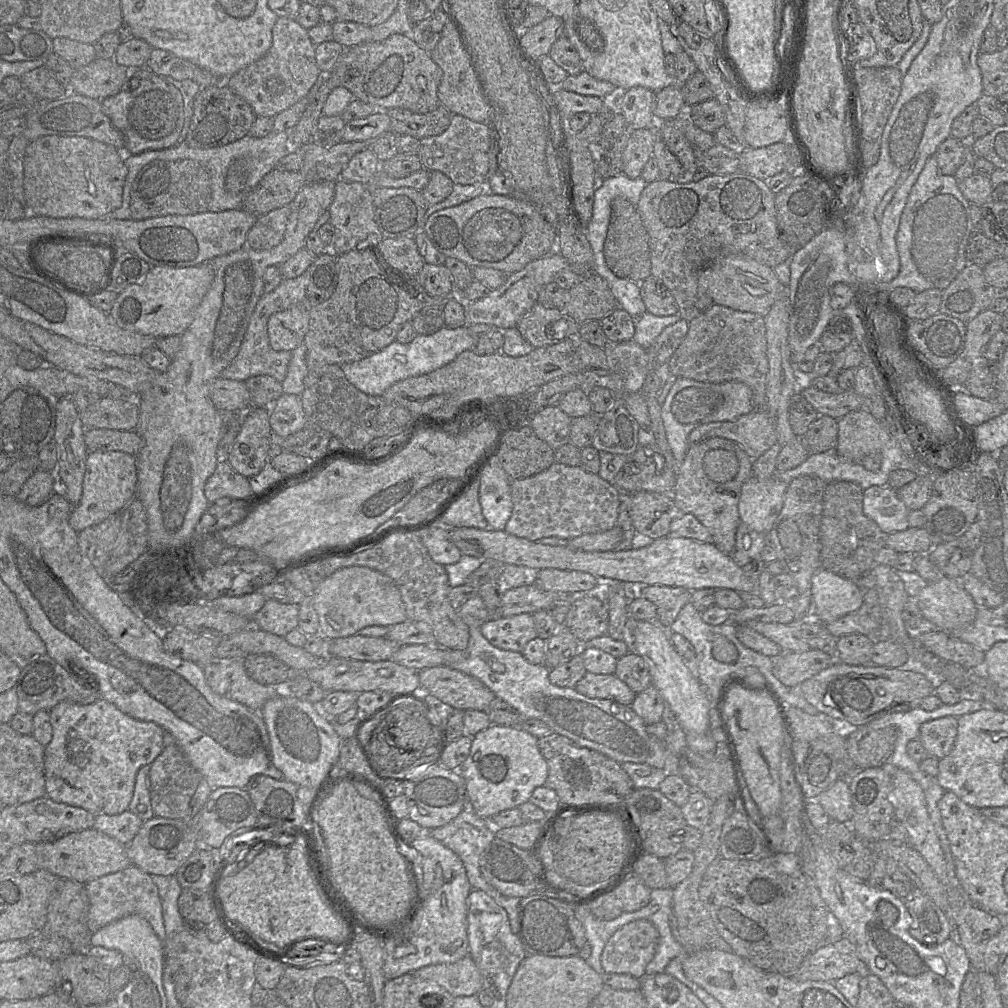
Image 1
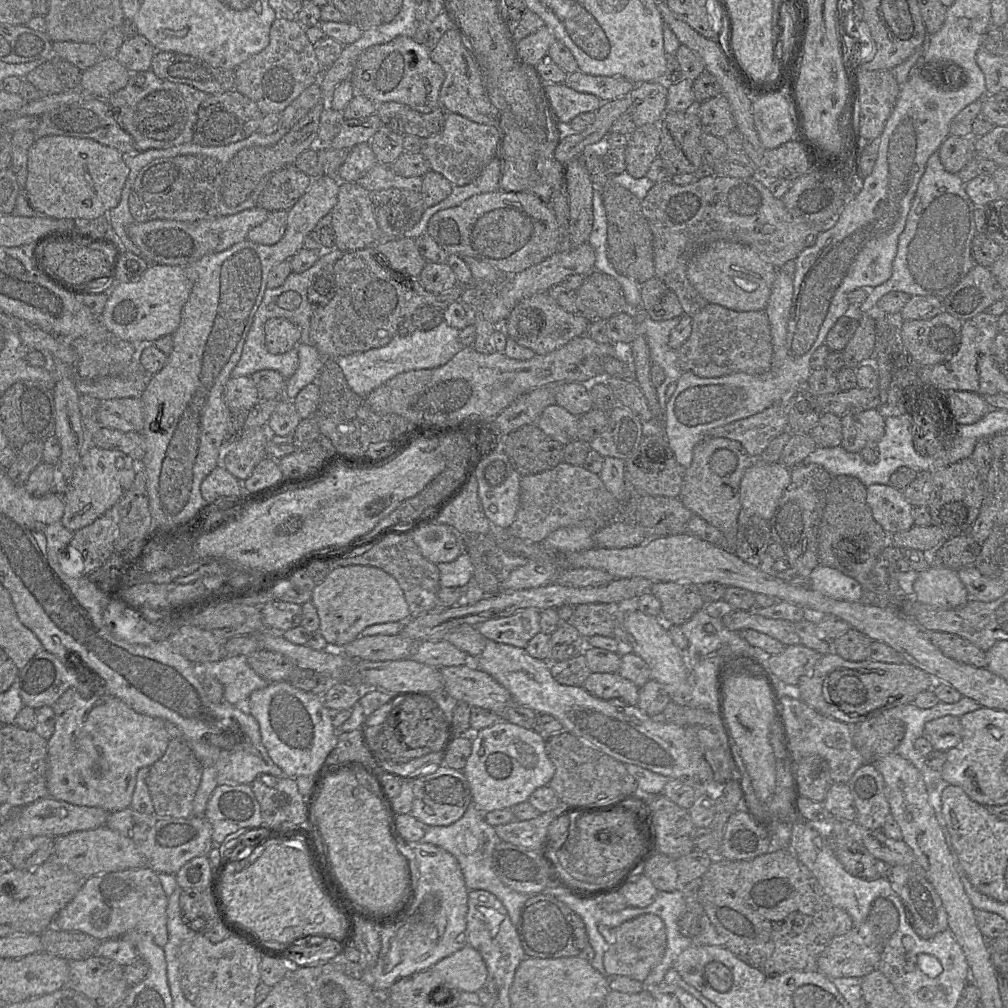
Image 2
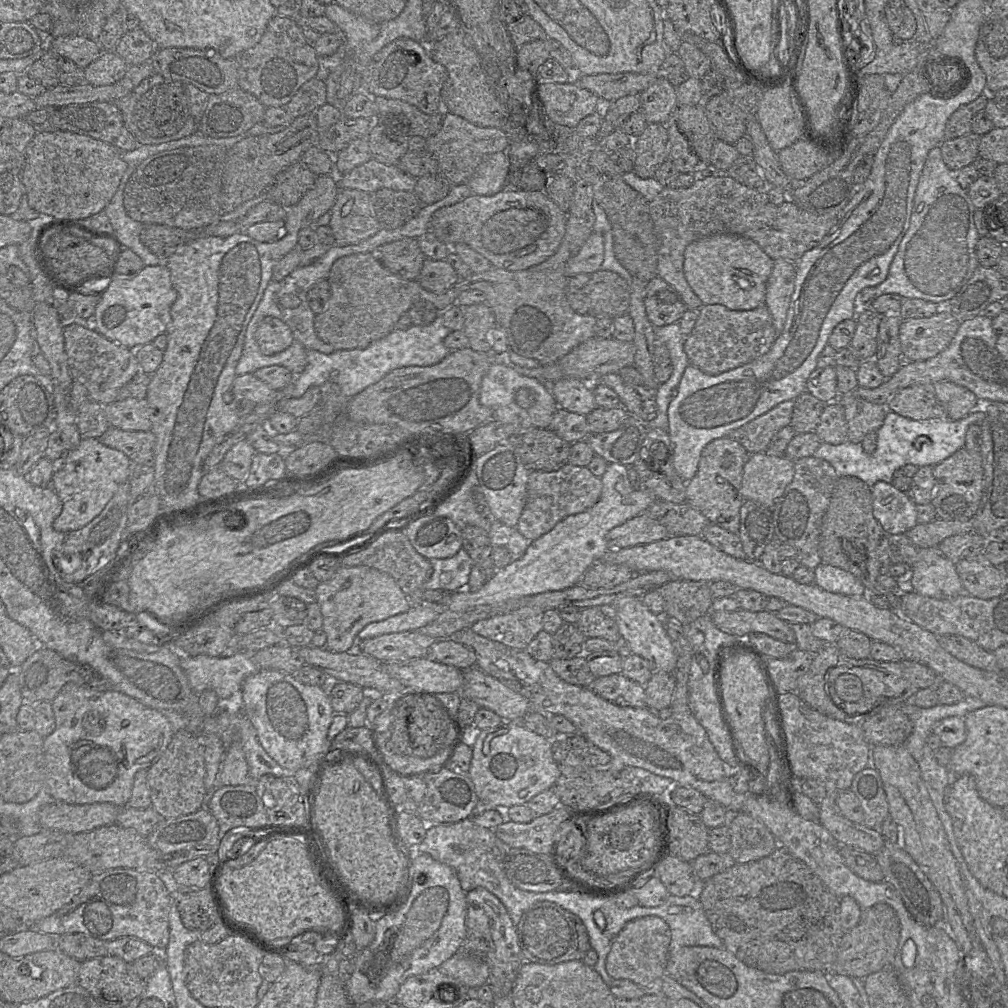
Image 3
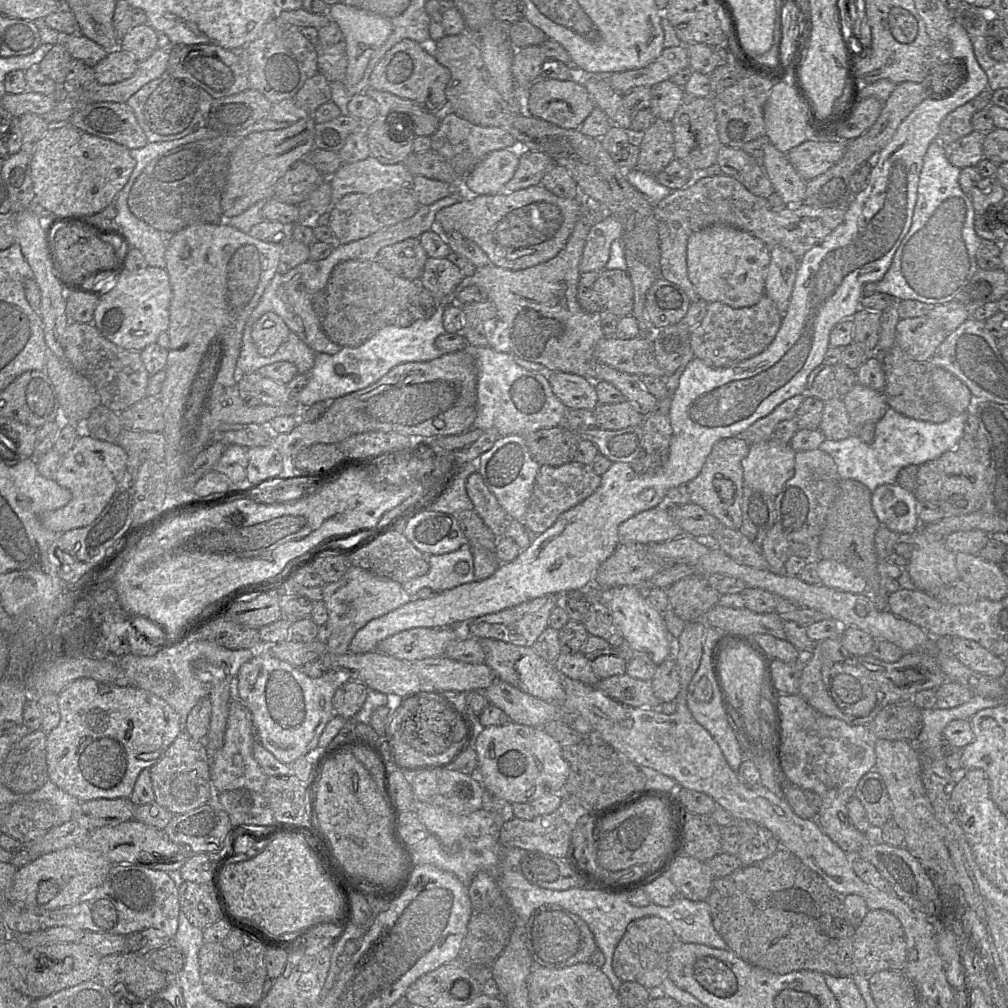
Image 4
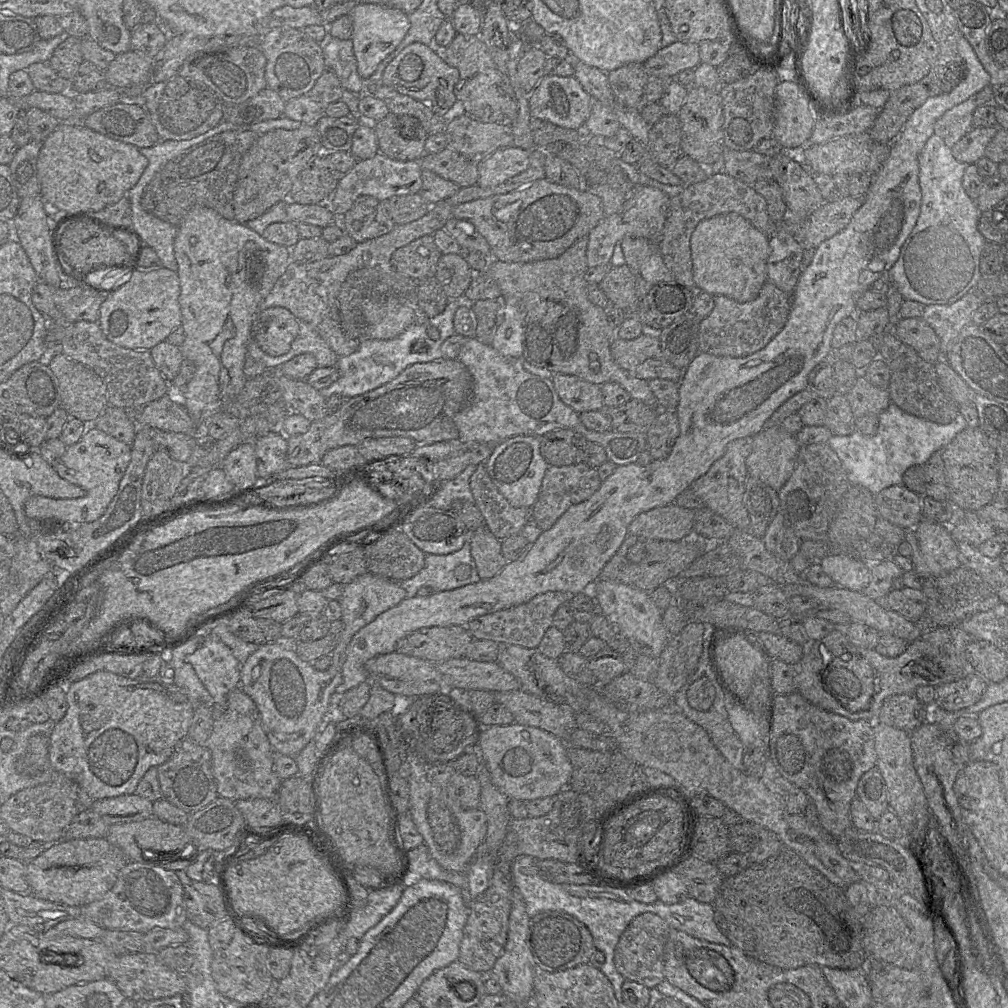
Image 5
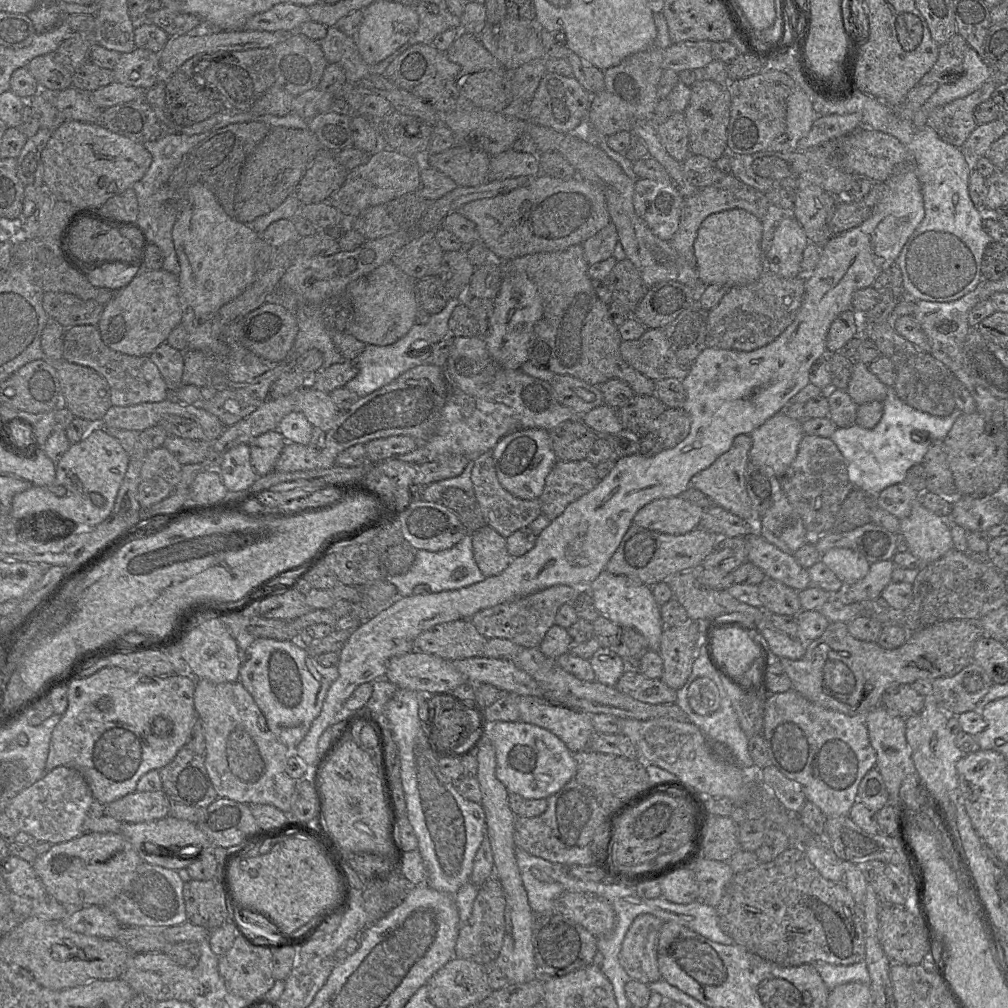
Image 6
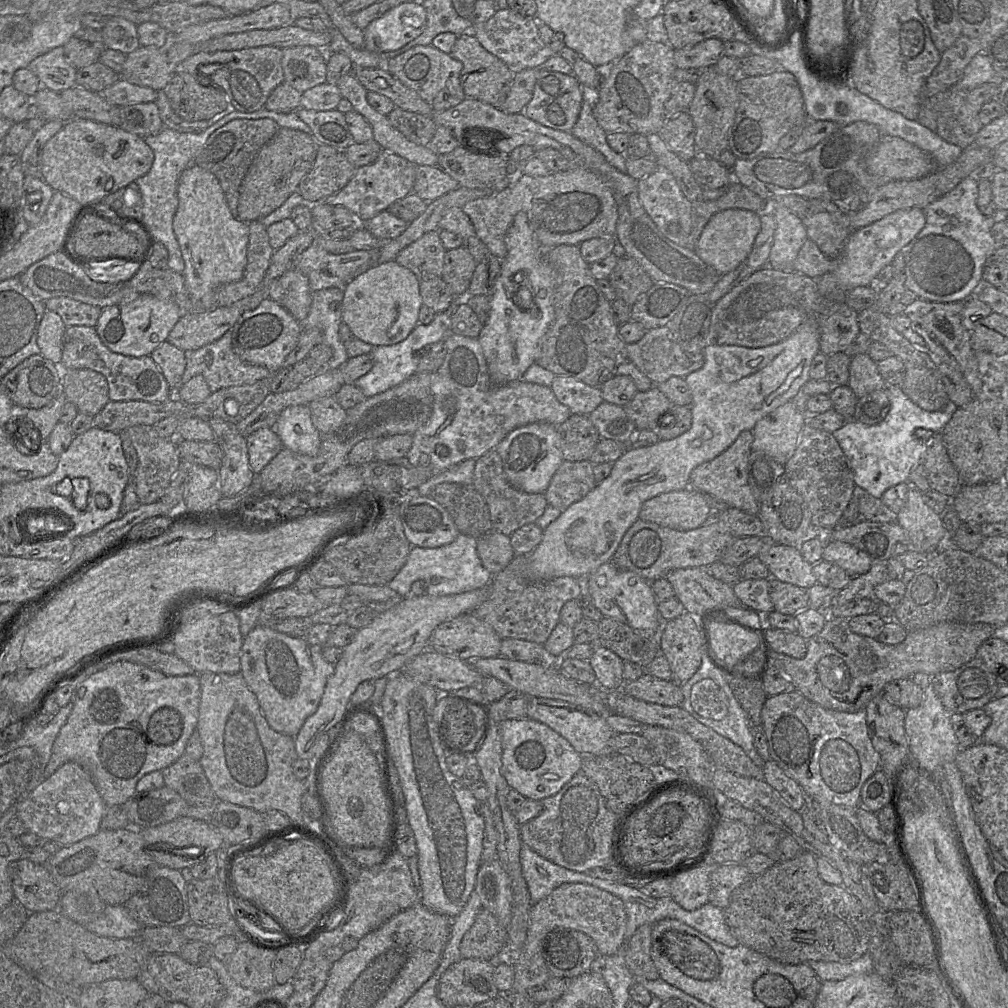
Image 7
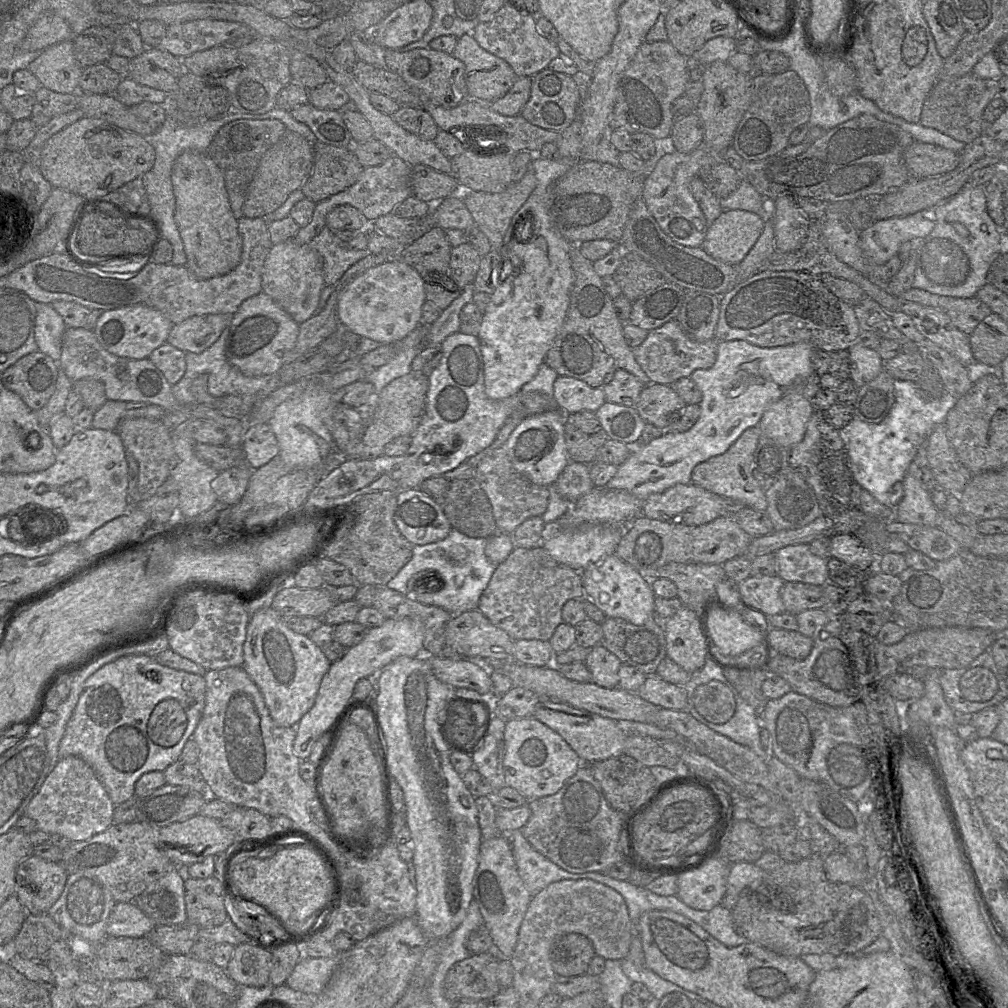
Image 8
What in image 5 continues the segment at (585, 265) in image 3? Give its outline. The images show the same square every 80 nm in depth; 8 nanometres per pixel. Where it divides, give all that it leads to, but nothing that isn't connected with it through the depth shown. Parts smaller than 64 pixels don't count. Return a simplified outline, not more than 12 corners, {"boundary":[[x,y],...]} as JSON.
{"boundary":[[635,185],[619,213],[588,234],[588,267],[611,261],[625,236],[659,247],[671,198]]}

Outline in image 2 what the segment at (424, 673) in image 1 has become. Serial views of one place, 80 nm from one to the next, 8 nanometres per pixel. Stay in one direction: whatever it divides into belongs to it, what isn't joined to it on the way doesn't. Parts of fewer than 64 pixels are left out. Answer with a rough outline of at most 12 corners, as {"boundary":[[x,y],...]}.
{"boundary":[[471,662],[443,667],[443,690],[458,702],[501,715],[515,703]]}

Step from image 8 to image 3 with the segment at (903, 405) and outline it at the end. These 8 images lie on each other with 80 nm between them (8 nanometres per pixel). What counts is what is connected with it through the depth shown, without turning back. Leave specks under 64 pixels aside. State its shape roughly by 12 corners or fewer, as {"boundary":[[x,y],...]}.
{"boundary":[[986,404],[959,420],[888,410],[877,447],[822,442],[813,456],[872,488],[907,464],[935,466],[965,446]]}

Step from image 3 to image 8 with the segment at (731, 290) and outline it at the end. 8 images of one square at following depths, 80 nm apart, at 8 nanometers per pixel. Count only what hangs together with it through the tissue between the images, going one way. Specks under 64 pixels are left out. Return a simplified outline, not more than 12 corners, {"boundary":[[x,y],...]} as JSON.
{"boundary":[[726,210],[701,245],[721,262],[740,263],[764,227],[746,210]]}

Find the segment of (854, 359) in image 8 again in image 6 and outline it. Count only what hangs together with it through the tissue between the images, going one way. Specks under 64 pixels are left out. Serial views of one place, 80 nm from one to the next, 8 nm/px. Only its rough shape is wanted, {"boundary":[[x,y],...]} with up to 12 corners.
{"boundary":[[854,361],[846,391],[859,406],[884,402],[888,387]]}

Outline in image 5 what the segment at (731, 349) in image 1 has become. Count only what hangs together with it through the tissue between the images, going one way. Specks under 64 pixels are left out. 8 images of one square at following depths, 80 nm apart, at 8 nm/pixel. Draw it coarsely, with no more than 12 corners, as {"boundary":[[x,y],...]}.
{"boundary":[[766,281],[739,303],[714,296],[698,351],[744,357],[788,320],[792,295]]}

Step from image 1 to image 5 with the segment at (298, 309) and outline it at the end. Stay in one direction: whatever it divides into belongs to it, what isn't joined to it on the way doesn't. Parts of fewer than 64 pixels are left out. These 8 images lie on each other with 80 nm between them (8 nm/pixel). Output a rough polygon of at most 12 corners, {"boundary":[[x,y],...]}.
{"boundary":[[282,307],[257,313],[253,340],[272,357],[287,353],[299,320]]}

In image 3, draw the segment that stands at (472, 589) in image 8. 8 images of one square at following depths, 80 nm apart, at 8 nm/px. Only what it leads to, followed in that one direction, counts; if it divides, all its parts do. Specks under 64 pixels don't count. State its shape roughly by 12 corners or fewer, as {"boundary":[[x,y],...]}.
{"boundary":[[463,547],[428,560],[433,573],[423,591],[467,587],[474,563]]}

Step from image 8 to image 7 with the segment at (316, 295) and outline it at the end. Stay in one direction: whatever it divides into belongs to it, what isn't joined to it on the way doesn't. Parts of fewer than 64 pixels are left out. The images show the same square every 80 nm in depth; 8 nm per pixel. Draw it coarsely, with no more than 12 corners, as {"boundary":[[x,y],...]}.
{"boundary":[[290,269],[275,279],[268,297],[298,322],[312,303],[308,278]]}

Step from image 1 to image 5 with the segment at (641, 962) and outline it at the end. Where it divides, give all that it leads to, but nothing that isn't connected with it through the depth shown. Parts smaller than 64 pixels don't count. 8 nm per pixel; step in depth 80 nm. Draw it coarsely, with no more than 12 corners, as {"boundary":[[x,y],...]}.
{"boundary":[[645,912],[614,952],[626,979],[656,988],[670,926]]}

